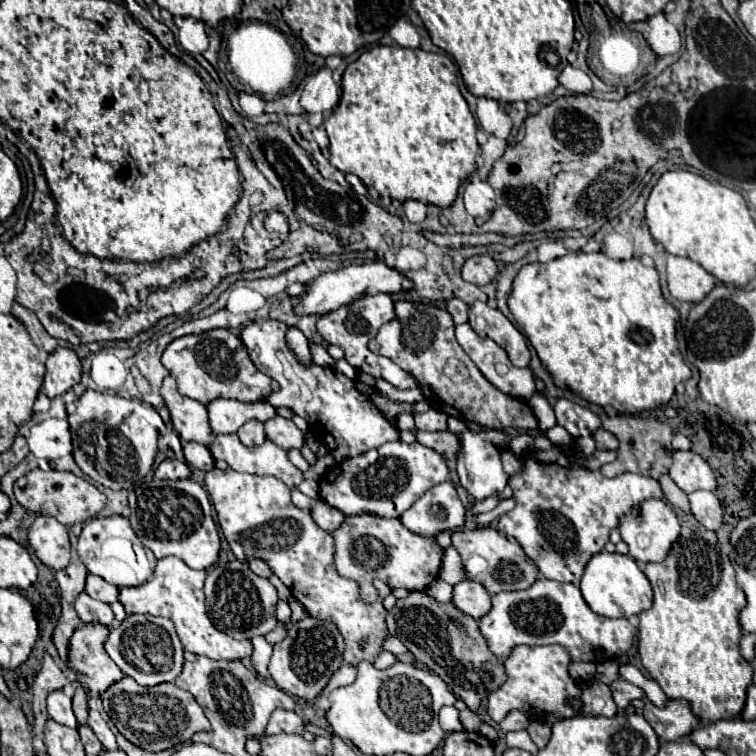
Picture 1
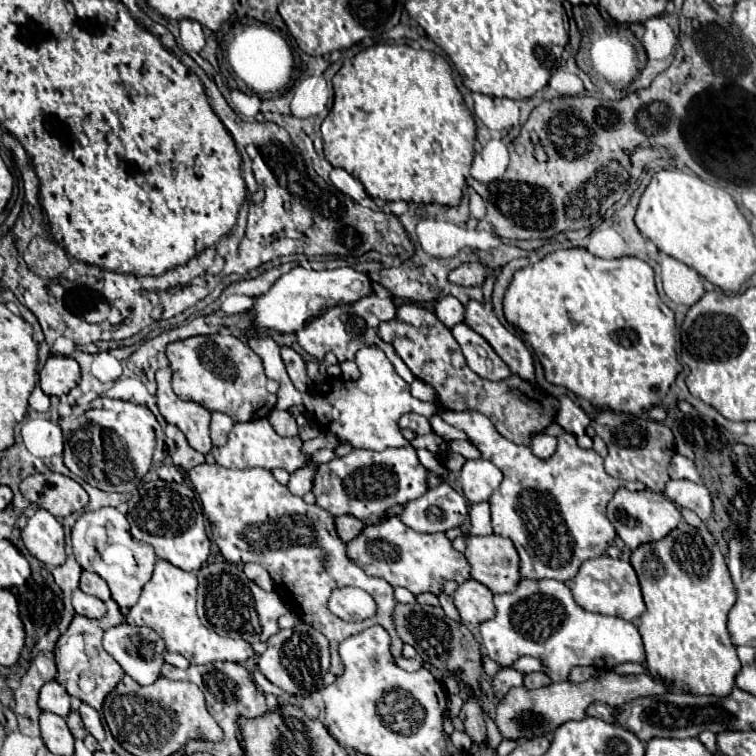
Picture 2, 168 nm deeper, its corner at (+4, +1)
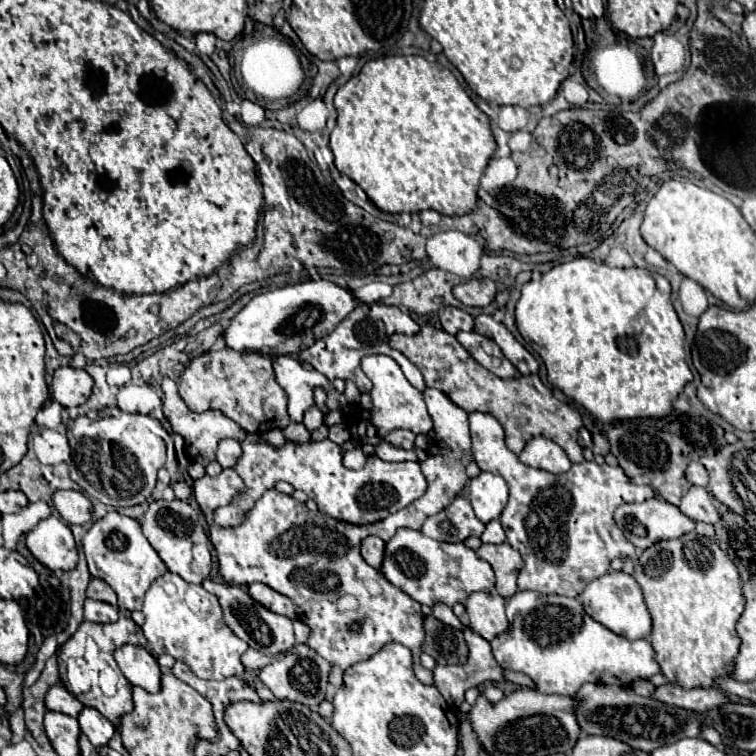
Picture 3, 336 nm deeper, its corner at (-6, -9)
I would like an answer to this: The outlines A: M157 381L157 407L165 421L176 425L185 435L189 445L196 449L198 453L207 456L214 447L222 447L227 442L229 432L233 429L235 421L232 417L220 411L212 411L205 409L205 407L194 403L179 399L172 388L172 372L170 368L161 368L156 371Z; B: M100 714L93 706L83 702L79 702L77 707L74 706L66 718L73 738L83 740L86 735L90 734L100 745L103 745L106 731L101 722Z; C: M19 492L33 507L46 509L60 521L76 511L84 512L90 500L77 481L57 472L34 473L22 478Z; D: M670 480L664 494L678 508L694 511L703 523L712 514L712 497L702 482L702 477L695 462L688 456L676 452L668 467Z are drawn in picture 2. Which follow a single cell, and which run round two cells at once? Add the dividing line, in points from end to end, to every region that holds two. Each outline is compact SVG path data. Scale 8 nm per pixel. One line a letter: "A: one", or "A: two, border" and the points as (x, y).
A: two, border (212, 412), (208, 428), (209, 438), (214, 446)
B: two, border (77, 707), (76, 709), (80, 715), (83, 727), (88, 733)
C: one
D: two, border (670, 480), (688, 479), (702, 483)

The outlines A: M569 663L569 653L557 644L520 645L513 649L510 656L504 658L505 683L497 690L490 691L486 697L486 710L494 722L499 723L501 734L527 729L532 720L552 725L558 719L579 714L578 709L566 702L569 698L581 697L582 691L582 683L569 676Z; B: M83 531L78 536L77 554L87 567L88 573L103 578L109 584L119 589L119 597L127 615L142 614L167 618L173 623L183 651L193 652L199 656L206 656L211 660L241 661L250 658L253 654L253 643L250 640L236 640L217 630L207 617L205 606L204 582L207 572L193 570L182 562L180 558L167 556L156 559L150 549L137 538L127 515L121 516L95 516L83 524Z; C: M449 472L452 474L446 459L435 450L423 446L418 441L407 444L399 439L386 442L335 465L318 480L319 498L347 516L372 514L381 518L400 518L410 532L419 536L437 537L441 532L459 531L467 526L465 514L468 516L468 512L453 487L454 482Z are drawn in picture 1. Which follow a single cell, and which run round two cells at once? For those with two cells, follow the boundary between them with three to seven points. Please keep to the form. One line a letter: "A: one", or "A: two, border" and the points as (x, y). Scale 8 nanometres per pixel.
A: two, border (530, 720), (522, 711), (513, 709), (500, 723)
B: two, border (156, 559), (150, 579), (141, 585), (125, 586), (119, 589)
C: two, border (450, 480), (443, 480), (427, 489), (400, 517)

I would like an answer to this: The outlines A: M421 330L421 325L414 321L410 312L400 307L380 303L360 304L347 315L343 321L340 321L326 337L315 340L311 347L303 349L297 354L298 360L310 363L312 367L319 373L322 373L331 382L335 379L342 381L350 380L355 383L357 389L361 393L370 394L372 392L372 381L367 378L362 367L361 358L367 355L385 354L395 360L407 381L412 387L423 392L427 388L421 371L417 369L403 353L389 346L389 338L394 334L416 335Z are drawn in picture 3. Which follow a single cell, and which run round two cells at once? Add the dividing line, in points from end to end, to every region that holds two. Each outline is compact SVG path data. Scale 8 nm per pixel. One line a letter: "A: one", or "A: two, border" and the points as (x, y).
A: one

